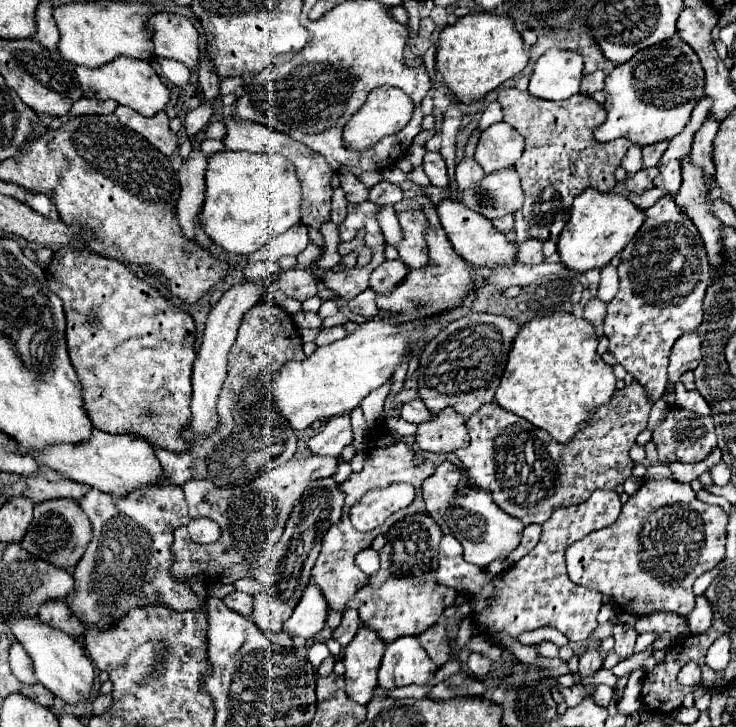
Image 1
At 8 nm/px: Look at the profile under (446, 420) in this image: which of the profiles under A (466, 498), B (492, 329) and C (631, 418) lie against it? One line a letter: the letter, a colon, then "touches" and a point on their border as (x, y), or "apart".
A: apart
B: touches (453, 409)
C: touches (469, 437)

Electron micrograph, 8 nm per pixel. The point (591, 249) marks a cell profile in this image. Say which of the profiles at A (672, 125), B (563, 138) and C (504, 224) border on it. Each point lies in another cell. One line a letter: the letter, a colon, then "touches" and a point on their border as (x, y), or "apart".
A: apart
B: touches (572, 203)
C: apart

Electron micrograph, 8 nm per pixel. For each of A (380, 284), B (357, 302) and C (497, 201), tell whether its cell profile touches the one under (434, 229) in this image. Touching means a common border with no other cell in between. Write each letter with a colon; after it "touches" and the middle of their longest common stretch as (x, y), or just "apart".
A: touches (396, 285)
B: touches (375, 301)
C: apart

